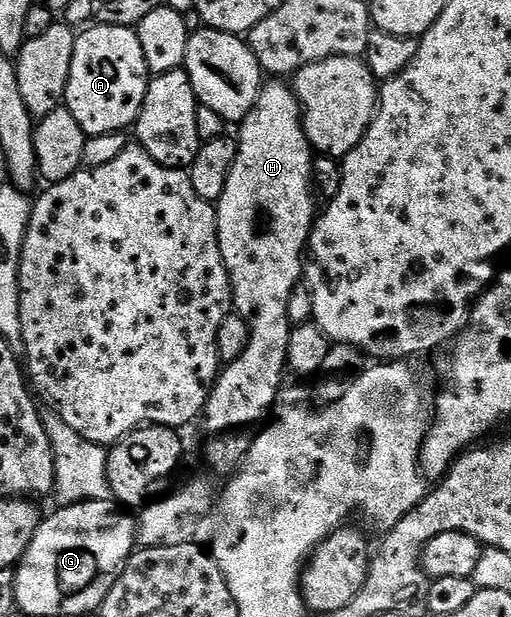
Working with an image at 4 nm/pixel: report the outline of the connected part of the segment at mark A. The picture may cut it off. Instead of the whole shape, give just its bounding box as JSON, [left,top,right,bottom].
[64,23,149,137]

